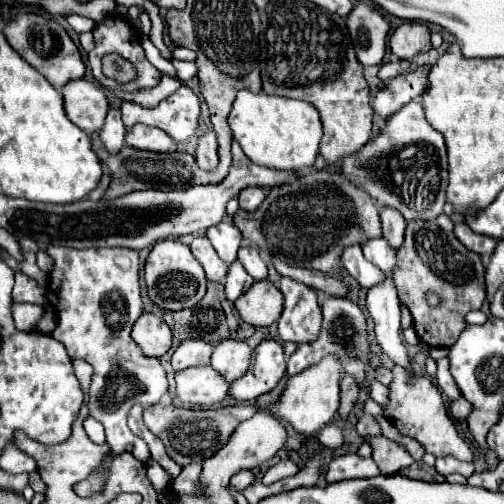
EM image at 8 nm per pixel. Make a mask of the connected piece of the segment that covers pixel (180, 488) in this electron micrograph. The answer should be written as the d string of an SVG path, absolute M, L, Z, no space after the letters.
M187 464L183 466L181 474L173 480L171 490L175 494L191 494L195 496L195 492L199 492L199 476L201 476L201 464Z

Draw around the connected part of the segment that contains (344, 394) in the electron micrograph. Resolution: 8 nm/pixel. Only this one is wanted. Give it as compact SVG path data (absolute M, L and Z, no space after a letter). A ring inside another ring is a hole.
M345 374L343 380L341 380L341 408L339 408L339 416L341 418L347 418L349 416L349 412L355 406L357 396L359 396L359 386L357 386L355 376Z

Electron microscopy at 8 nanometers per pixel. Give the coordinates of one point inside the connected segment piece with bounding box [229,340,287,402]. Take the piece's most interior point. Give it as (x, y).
(268, 364)

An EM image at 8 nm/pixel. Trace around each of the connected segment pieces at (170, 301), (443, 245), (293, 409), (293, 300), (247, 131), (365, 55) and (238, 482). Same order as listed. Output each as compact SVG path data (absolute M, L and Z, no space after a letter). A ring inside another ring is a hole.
M161 240L151 248L145 262L145 282L147 282L149 298L159 308L173 312L195 306L205 296L205 288L207 288L203 268L197 264L189 246L181 244L179 240Z
M409 222L407 230L405 230L405 242L403 246L397 250L397 266L393 272L393 280L399 292L399 298L403 300L403 304L409 308L413 320L413 328L419 334L419 342L427 344L429 348L449 348L455 344L455 340L459 338L459 334L467 328L465 322L465 314L471 310L479 310L483 300L485 300L485 284L483 284L483 262L481 258L467 250L453 234L443 232L435 222ZM435 292L439 296L439 304L437 306L429 306L427 304L427 294Z
M325 356L319 364L305 368L303 372L287 380L287 388L281 400L271 408L273 416L289 422L301 434L317 434L325 424L329 424L339 408L339 378L341 378L341 360Z
M281 278L279 288L285 296L283 314L277 326L279 338L283 342L295 344L315 342L315 338L319 338L319 328L323 320L315 290L289 278Z
M249 90L237 92L229 114L229 128L249 160L275 170L311 168L323 136L319 112L313 104L295 98L269 96L265 92L253 94Z
M359 2L347 16L347 28L357 60L363 66L381 64L387 50L389 22L375 6Z
M243 470L243 472L237 472L233 478L231 478L231 484L237 488L237 492L241 492L245 486L249 486L251 482L255 482L255 476L251 470Z

